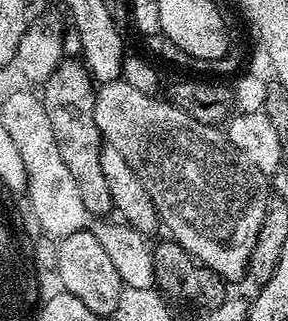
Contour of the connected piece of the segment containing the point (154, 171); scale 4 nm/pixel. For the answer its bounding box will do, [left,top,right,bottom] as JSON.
[95,80,269,280]

